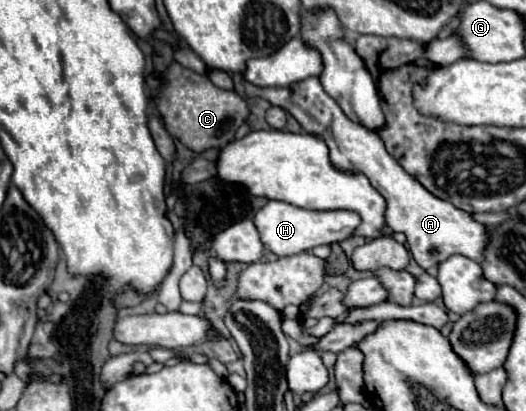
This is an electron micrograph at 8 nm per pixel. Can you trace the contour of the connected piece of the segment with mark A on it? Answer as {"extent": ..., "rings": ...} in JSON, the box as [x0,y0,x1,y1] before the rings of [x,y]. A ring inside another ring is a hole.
{"extent":[248,77,486,269],"rings":[[[318,77],[302,79],[290,87],[284,88],[259,88],[249,87],[248,97],[264,97],[272,105],[290,111],[296,121],[314,135],[320,135],[328,149],[334,167],[342,171],[360,171],[364,173],[374,189],[386,199],[386,223],[392,231],[402,231],[408,239],[408,247],[416,263],[424,269],[442,263],[450,255],[464,255],[478,263],[482,263],[482,253],[486,251],[486,225],[474,221],[472,213],[454,207],[450,201],[442,201],[426,191],[416,177],[406,173],[402,165],[386,151],[384,141],[370,133],[366,127],[350,121],[338,103],[322,89]]]}

